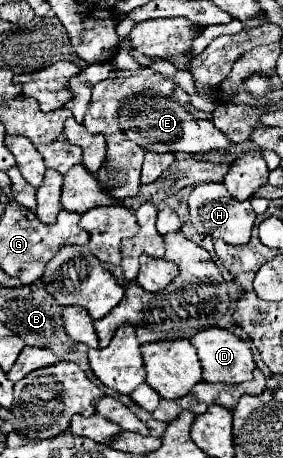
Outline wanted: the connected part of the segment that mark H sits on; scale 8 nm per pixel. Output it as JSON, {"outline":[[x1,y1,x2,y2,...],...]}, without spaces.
{"outline":[[207,183,193,189,189,195,189,215,193,225,201,235,209,235,213,239,223,239,229,245,245,245,251,239,251,229,255,221,255,211,251,201,235,201,223,183]]}

